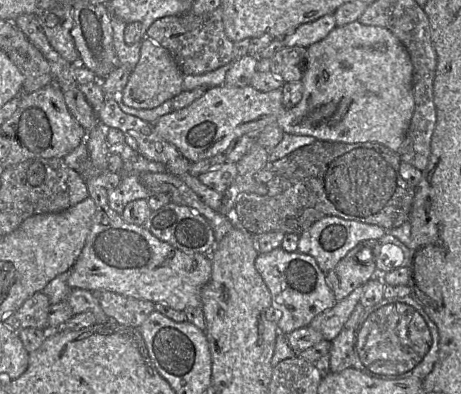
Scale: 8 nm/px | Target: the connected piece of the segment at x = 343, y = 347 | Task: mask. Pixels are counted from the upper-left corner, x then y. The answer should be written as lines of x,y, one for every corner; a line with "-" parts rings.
358,303
339,334
331,341
329,354
332,373
338,373
353,366
355,337
364,311
365,307

